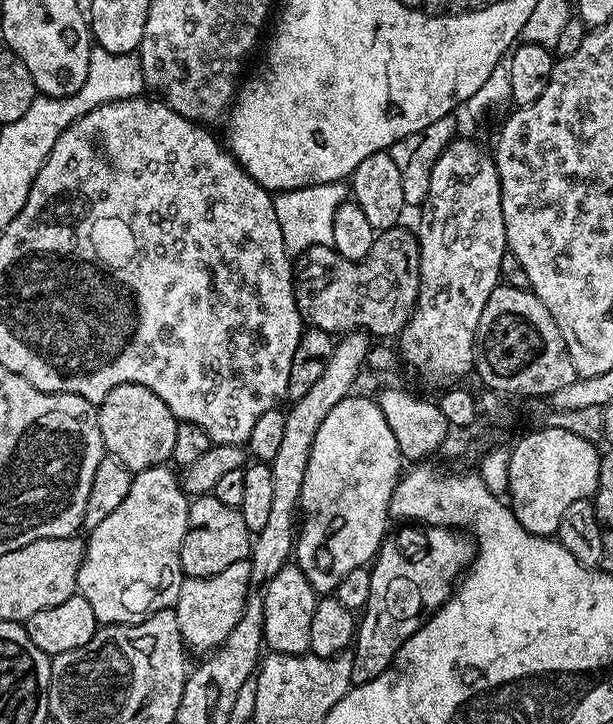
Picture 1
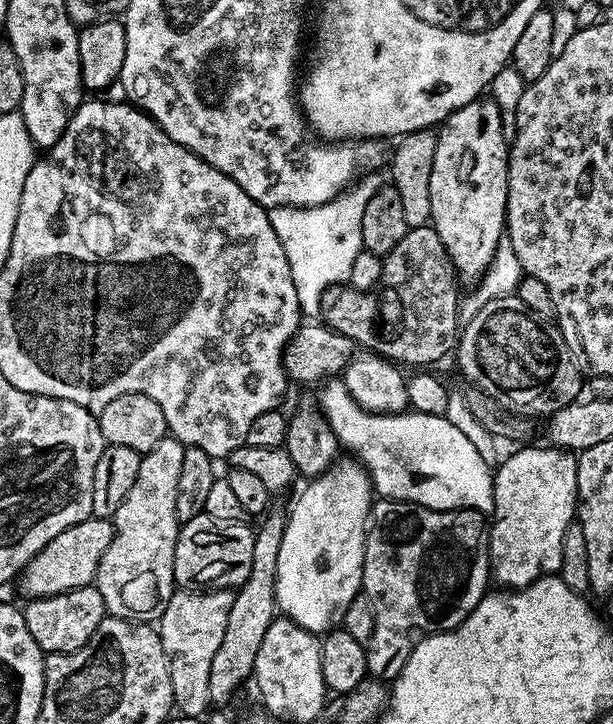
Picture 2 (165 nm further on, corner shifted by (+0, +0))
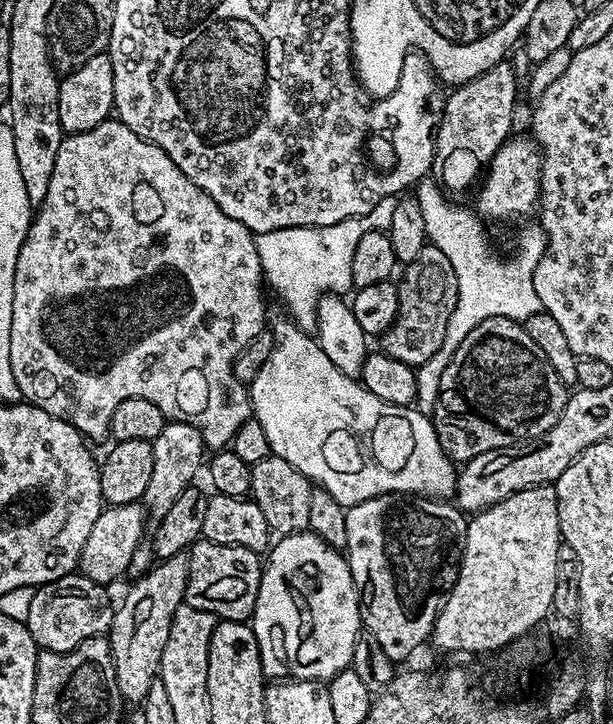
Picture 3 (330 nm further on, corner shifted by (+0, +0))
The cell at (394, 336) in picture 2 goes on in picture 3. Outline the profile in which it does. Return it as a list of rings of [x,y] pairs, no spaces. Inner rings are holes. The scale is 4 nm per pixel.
[[[425,246],[418,258],[403,265],[399,276],[398,314],[391,326],[384,331],[384,335],[379,337],[378,344],[390,358],[418,366],[426,362],[426,358],[433,356],[438,351],[438,346],[442,346],[442,338],[446,338],[446,325],[458,312],[460,287],[454,266],[450,266],[450,258],[446,258],[442,250],[431,246]]]

